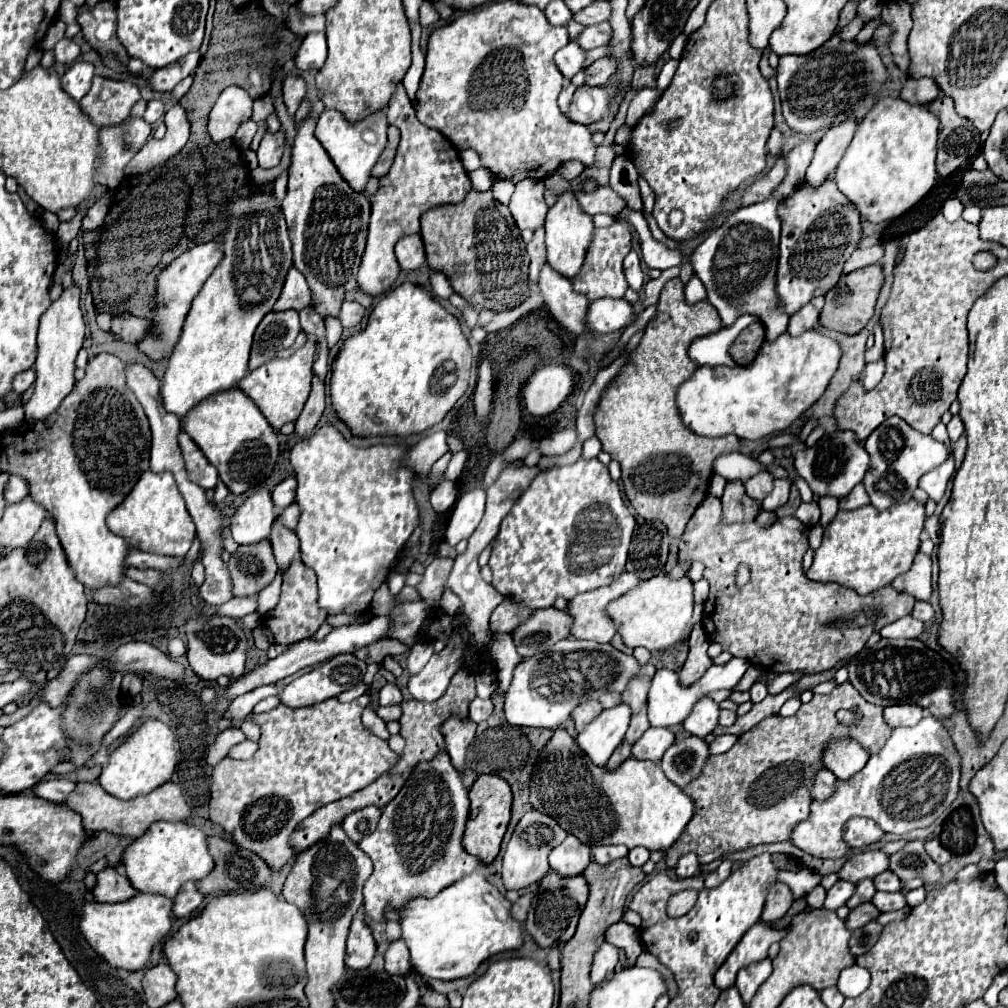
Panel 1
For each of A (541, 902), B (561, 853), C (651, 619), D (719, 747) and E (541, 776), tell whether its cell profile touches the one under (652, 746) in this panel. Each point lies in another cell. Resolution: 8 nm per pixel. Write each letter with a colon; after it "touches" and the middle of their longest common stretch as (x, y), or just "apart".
A: apart
B: apart
C: apart
D: apart
E: touches (645, 759)

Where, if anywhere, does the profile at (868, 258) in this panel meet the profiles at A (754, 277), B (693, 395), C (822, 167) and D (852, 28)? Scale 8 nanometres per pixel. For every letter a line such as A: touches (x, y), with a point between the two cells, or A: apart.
A: apart
B: apart
C: apart
D: apart

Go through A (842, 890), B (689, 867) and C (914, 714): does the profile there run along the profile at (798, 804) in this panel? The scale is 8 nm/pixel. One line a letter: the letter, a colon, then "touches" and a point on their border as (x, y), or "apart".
A: apart
B: touches (686, 854)
C: touches (884, 719)

